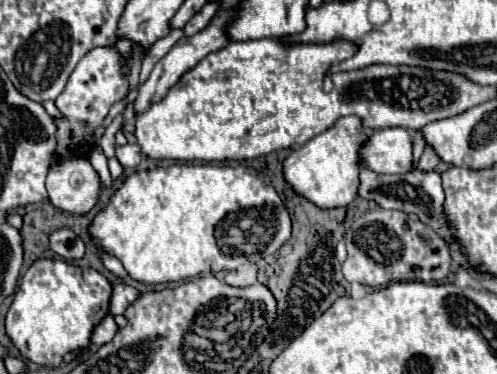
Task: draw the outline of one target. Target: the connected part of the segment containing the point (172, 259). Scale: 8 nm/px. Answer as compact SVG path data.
M171 164L167 168L151 168L151 170L141 170L141 172L133 172L131 176L127 176L123 180L123 184L113 192L113 196L109 198L107 206L103 210L99 210L95 214L95 218L91 220L91 224L87 226L87 232L93 240L93 244L97 246L99 252L111 254L117 260L121 260L121 264L125 266L125 270L129 272L129 276L137 282L143 284L167 284L167 282L179 282L179 280L187 280L193 278L197 274L205 274L205 272L225 272L225 270L237 270L243 264L255 264L261 258L275 254L291 236L291 218L279 198L279 194L273 190L271 182L257 174L255 170L247 168L247 166L217 166L217 164Z

